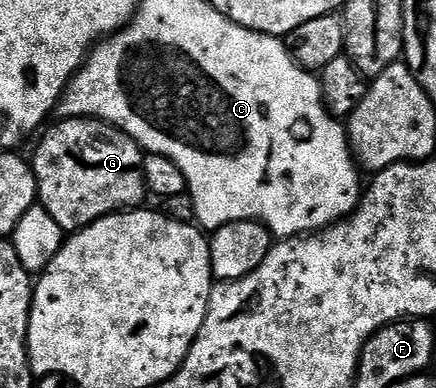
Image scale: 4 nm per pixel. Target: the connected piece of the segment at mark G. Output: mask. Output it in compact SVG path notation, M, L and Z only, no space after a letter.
M65 118L57 124L45 137L41 140L41 145L37 148L37 153L31 156L33 173L37 179L37 198L40 207L47 210L47 214L51 214L51 218L55 218L55 222L59 222L59 226L66 234L74 232L82 232L87 226L91 226L97 220L101 220L104 216L113 216L117 212L126 210L137 210L142 207L141 204L147 197L147 189L145 186L145 158L146 153L143 151L140 144L137 144L126 134L120 132L118 128L114 128L112 124L107 124L103 120L90 120L88 118Z

